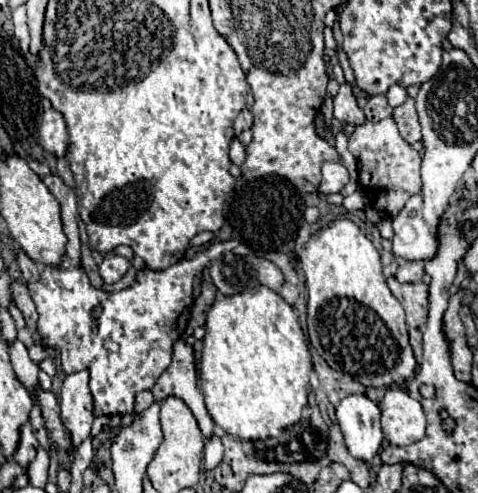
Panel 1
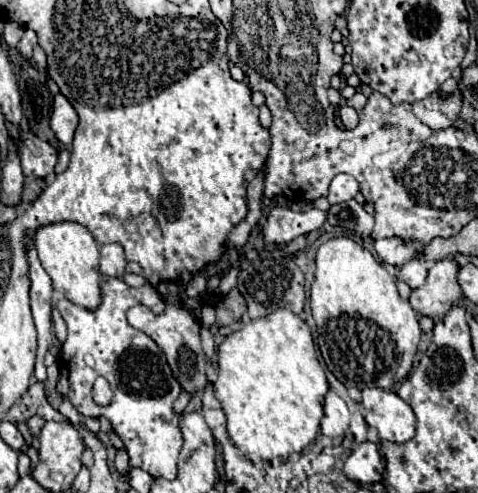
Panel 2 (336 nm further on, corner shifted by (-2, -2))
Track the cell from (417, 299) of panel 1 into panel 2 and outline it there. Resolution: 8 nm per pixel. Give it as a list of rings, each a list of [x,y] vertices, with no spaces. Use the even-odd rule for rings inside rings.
[[[453,259],[437,261],[427,275],[427,281],[409,295],[411,307],[425,317],[443,317],[461,297],[457,283],[457,263]]]

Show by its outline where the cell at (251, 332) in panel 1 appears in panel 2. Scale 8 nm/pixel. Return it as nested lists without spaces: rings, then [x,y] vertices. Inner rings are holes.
[[[275,309],[265,317],[243,323],[241,329],[227,335],[217,349],[217,379],[213,383],[213,391],[227,415],[231,441],[253,463],[275,457],[283,459],[289,453],[303,451],[319,433],[319,421],[323,417],[321,403],[327,389],[329,383],[317,361],[311,329],[289,309]]]

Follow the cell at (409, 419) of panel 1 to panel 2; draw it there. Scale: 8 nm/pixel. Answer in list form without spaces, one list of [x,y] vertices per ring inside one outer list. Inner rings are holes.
[[[377,387],[363,389],[361,407],[367,425],[375,427],[381,439],[407,443],[415,437],[415,413],[397,393]]]

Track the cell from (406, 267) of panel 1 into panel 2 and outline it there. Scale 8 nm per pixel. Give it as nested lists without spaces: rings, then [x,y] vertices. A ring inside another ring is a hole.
[[[411,259],[407,261],[401,269],[401,279],[411,287],[411,289],[417,289],[425,283],[425,277],[427,277],[427,269],[425,265],[419,261],[419,259]]]

